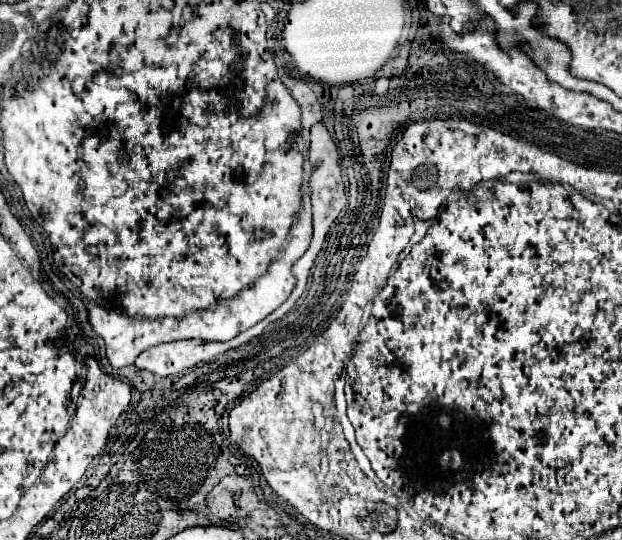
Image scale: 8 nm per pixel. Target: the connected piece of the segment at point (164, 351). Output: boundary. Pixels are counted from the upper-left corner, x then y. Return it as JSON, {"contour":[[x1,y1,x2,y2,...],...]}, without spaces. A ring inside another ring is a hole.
{"contour":[[181,340,157,344,135,362,137,368,149,370,155,376,173,376,199,362,209,362,215,358,215,342,205,340]]}

